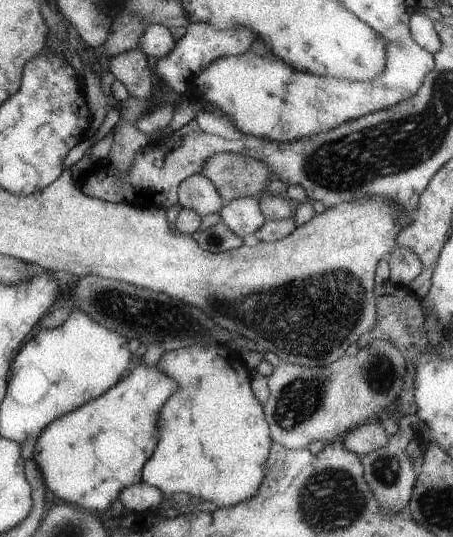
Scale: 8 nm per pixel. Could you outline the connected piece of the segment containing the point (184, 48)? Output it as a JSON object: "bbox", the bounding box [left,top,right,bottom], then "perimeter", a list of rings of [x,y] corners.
{"bbox":[155,23,253,95],"perimeter":[[[191,23],[185,35],[174,43],[174,47],[165,57],[155,63],[155,77],[165,83],[165,93],[183,95],[187,91],[187,79],[191,79],[197,71],[207,67],[213,59],[225,55],[239,55],[244,53],[253,41],[253,33],[245,27],[229,27],[229,29],[215,29],[209,23]]]}

